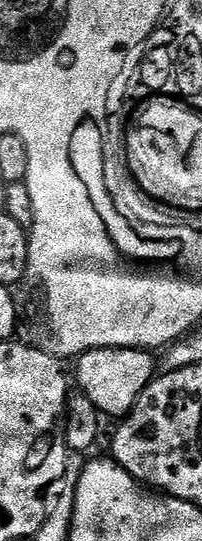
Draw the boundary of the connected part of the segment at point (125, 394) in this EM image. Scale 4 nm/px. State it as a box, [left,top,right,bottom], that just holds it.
[75,348,159,418]

